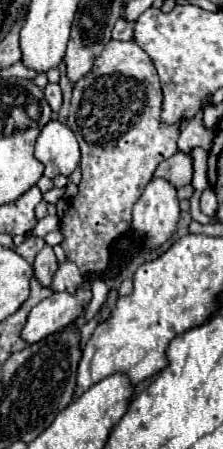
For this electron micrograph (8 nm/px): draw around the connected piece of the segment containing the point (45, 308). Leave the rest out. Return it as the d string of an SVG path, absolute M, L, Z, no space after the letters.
M90 288L78 290L74 296L68 292L54 292L40 304L32 308L28 314L28 320L20 332L22 340L28 344L34 344L48 334L68 326L72 320L76 320L82 312L82 306L88 304L92 298Z

